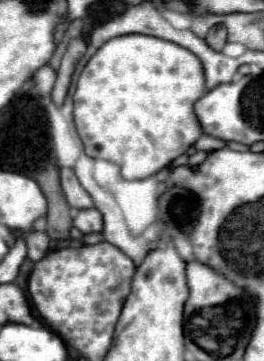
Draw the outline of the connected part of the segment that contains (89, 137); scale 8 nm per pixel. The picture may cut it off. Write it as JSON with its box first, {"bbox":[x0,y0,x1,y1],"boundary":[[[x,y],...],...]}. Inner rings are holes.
{"bbox":[72,34,206,180],"boundary":[[[126,34],[100,46],[84,66],[72,96],[74,124],[88,156],[118,164],[124,180],[142,180],[166,168],[168,162],[176,160],[200,138],[202,128],[194,116],[194,102],[206,92],[202,64],[190,50],[182,50],[182,46],[154,36]]]}

